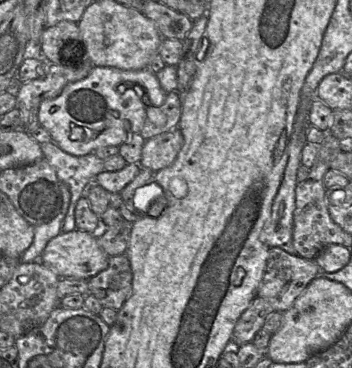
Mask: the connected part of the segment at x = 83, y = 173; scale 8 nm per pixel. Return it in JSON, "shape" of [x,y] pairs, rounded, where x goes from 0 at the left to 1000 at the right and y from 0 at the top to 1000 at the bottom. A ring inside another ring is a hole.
{"shape":[[[151,383],[116,389],[125,432],[153,457],[165,486],[193,503],[199,554],[188,579],[176,630],[216,622],[213,565],[222,543],[239,533],[250,503],[267,497],[273,478],[298,465],[295,435],[267,416],[210,424],[179,410]]]}

